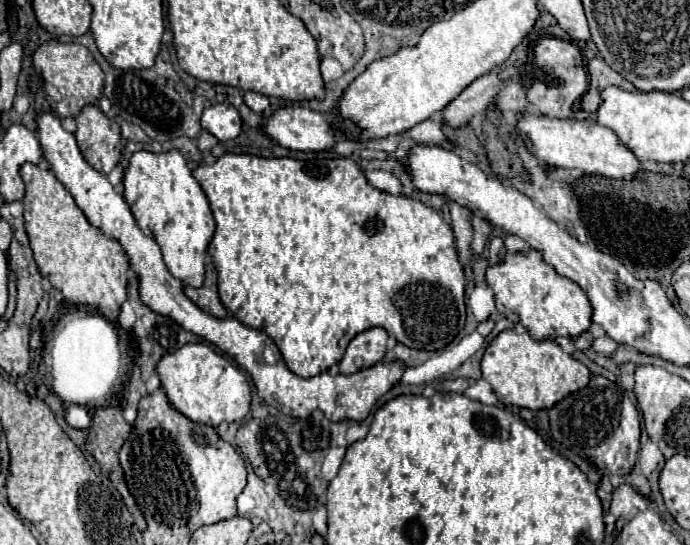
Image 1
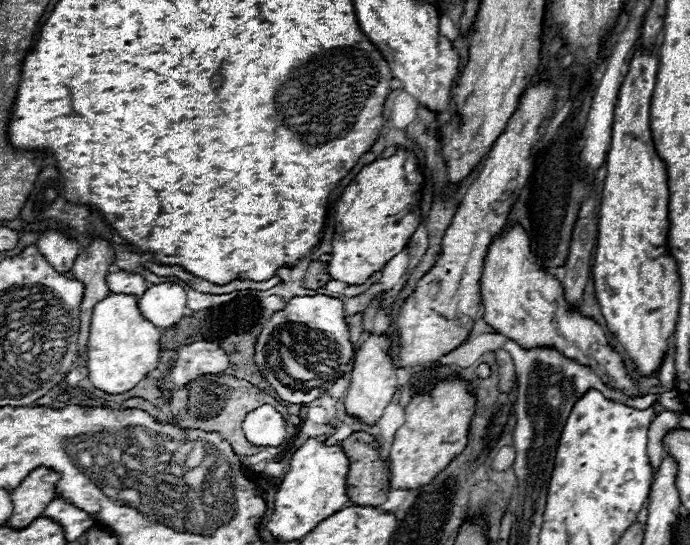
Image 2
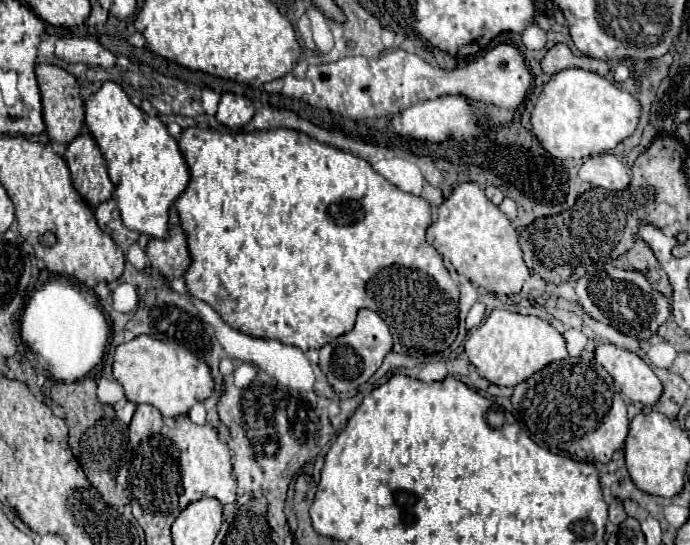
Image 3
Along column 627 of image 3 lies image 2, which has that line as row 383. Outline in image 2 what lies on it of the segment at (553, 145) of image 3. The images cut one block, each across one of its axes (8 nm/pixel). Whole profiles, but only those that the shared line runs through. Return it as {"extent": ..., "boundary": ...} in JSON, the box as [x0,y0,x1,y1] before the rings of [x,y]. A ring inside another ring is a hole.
{"extent":[86,294,160,394],"boundary":[[[112,294],[98,302],[92,310],[90,336],[86,348],[88,380],[106,394],[122,394],[132,390],[160,364],[160,328],[144,320],[138,312],[138,298]]]}

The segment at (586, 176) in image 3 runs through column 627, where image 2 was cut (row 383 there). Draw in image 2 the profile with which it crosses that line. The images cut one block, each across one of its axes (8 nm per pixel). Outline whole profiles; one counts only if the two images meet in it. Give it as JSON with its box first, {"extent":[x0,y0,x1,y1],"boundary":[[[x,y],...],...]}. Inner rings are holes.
{"extent":[168,342,228,390],"boundary":[[[194,342],[190,346],[182,346],[182,348],[178,348],[176,360],[168,372],[168,388],[178,390],[200,374],[222,374],[226,368],[228,368],[228,354],[220,346],[216,346],[212,342]]]}

